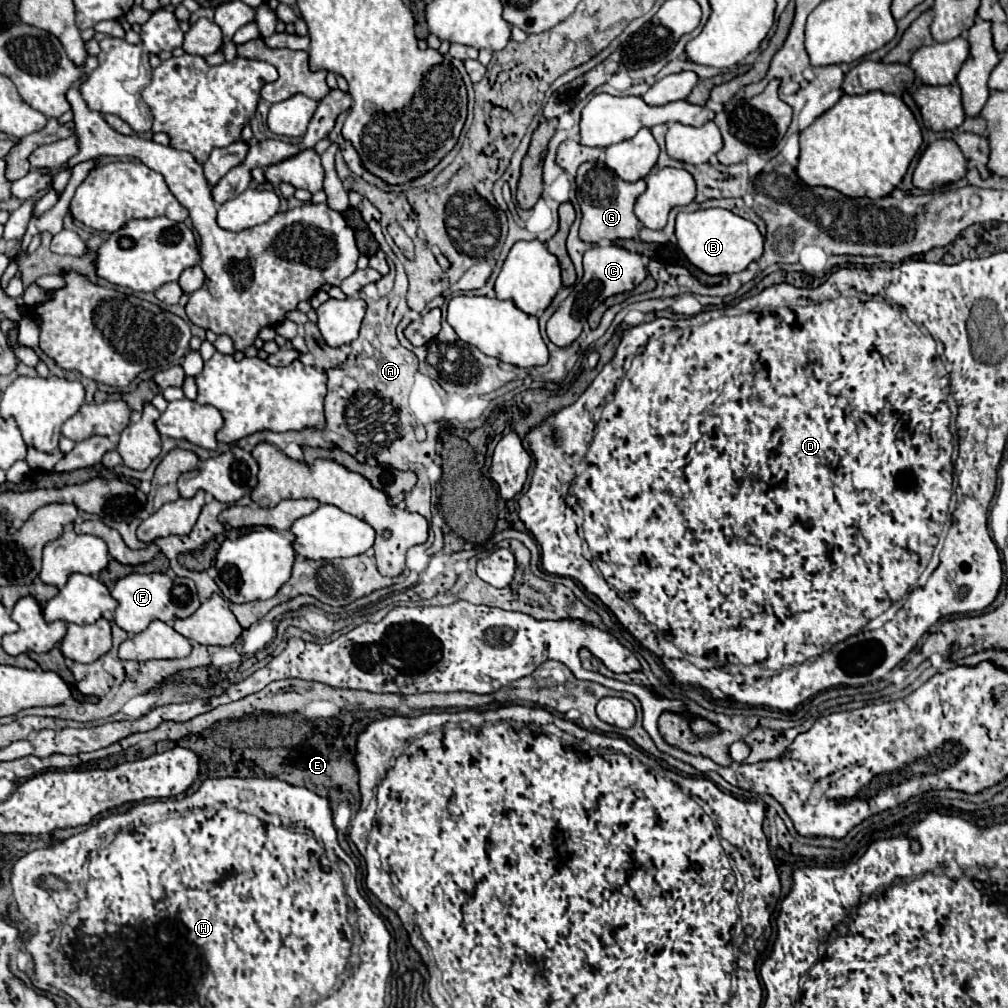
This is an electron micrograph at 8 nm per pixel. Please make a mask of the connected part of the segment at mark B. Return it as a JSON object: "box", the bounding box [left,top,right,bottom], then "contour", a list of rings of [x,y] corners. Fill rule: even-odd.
{"box":[675,208,763,276],"contour":[[[723,208],[697,210],[691,214],[679,212],[675,236],[687,260],[711,276],[741,272],[763,256],[763,236],[759,228],[751,220],[745,220]]]}

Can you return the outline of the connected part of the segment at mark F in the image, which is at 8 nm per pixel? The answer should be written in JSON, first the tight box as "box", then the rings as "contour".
{"box":[111,572,201,634],"contour":[[[159,572],[157,574],[129,574],[117,580],[111,594],[119,602],[119,606],[115,608],[115,624],[123,628],[127,634],[143,632],[153,620],[171,624],[179,618],[193,616],[201,606],[195,584],[187,580],[185,586],[179,586],[167,574],[159,574]]]}

